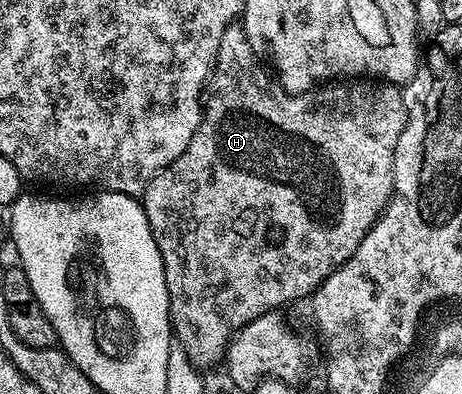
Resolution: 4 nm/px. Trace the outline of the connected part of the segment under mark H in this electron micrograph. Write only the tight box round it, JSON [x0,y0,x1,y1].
[141,23,407,370]

